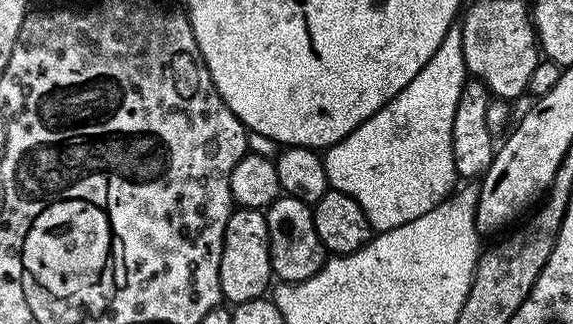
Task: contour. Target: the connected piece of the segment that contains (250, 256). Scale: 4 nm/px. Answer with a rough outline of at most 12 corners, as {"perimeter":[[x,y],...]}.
{"perimeter":[[235,209],[220,256],[222,297],[271,286],[265,213]]}

